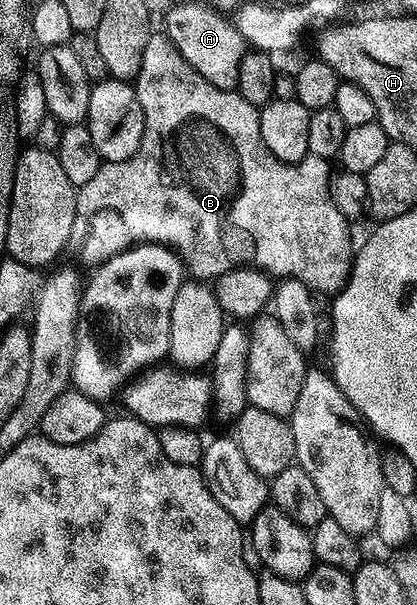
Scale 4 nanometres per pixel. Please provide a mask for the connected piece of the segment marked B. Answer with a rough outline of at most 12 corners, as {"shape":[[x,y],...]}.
{"shape":[[150,34],[145,129],[77,193],[81,251],[150,241],[336,296],[330,160]]}

